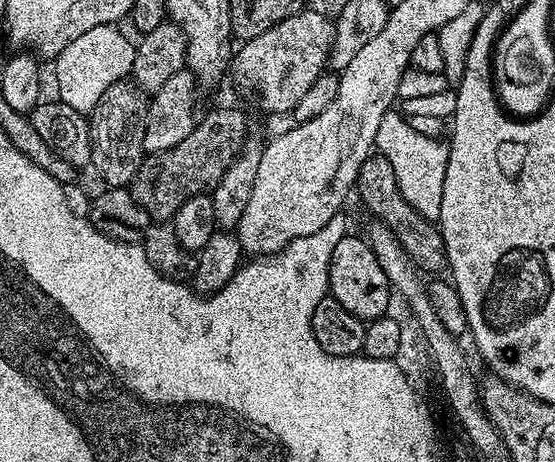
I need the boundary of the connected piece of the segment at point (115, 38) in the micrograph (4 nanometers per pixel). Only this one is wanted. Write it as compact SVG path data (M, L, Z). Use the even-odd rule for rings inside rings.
M96 25L88 33L80 33L68 49L64 49L53 60L54 79L58 82L57 98L72 105L72 109L89 113L100 101L104 89L113 83L121 83L131 74L135 44L114 25Z

